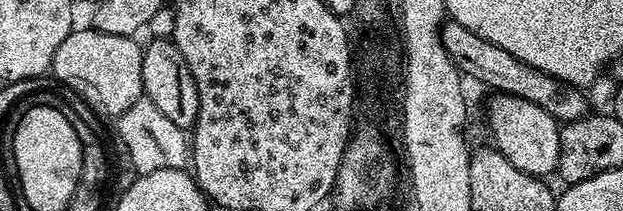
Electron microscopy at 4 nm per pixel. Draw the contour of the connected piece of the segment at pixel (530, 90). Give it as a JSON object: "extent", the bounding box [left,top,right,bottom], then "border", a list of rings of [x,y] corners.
{"extent":[440,20,590,124],"border":[[[451,20],[445,21],[440,28],[440,40],[442,48],[446,50],[450,60],[460,69],[465,79],[473,78],[484,86],[493,86],[493,91],[513,94],[522,100],[530,100],[538,104],[538,108],[550,112],[550,116],[554,116],[561,124],[573,122],[589,113],[590,106],[584,99],[585,91],[581,87],[557,82],[556,78],[549,74],[544,74],[533,66],[510,56],[510,52],[506,52],[504,48],[498,48],[498,44],[490,44],[490,40],[482,40],[482,36],[462,28],[462,24]]]}

